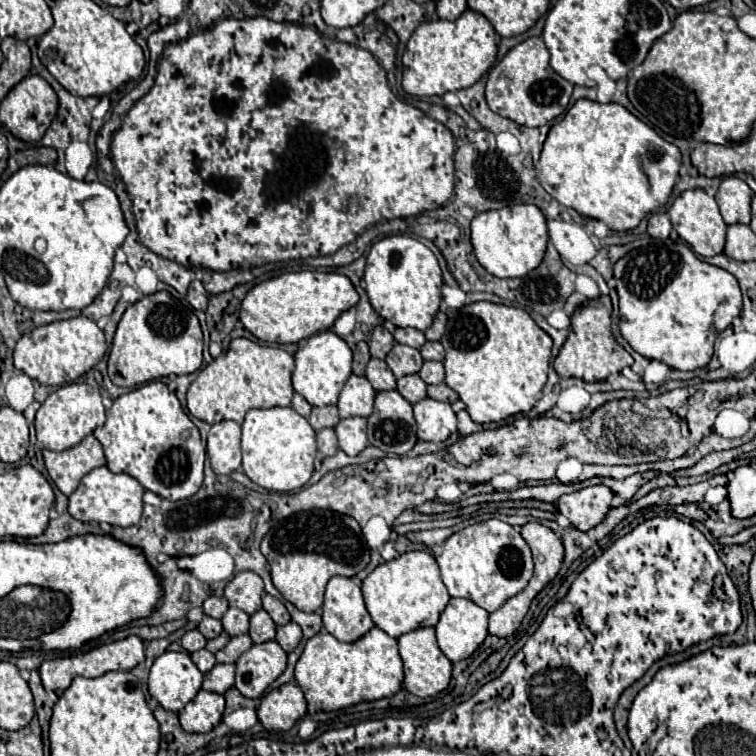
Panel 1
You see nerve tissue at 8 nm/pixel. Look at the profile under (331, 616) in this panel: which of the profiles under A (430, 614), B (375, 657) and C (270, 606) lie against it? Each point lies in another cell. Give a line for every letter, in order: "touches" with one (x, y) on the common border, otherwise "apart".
A: touches (365, 604)
B: touches (346, 641)
C: apart

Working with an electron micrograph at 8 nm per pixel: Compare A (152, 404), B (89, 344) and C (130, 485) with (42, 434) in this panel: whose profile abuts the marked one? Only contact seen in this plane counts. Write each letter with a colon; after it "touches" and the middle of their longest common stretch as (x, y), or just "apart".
A: touches (103, 422)
B: touches (71, 382)
C: apart

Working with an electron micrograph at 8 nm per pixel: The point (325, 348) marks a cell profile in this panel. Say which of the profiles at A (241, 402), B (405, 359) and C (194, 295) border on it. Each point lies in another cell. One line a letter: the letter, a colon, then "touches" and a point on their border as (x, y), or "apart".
A: touches (292, 373)
B: apart
C: apart

